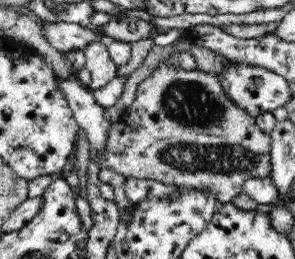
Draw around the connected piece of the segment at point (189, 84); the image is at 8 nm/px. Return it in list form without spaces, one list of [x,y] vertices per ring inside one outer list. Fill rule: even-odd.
[[[162,62],[156,70],[138,84],[134,104],[122,114],[118,122],[110,124],[106,142],[96,156],[96,165],[110,168],[126,179],[148,179],[164,185],[210,190],[221,204],[234,201],[243,193],[243,185],[250,178],[271,176],[271,136],[246,109],[226,93],[220,79],[213,73],[182,70]]]

